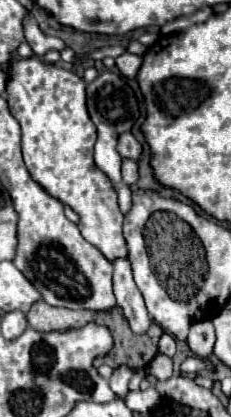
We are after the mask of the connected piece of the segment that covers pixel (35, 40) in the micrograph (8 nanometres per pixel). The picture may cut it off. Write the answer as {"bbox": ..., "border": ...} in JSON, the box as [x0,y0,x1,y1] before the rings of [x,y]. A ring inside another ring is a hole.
{"bbox":[25,16,67,56],"border":[[[29,16],[29,18],[25,20],[25,36],[27,36],[27,42],[31,44],[31,48],[33,48],[33,52],[35,52],[37,56],[43,56],[47,50],[57,50],[57,52],[61,52],[61,50],[67,48],[67,44],[65,44],[63,40],[41,34],[41,30],[39,30],[37,22],[33,20],[33,16]]]}

